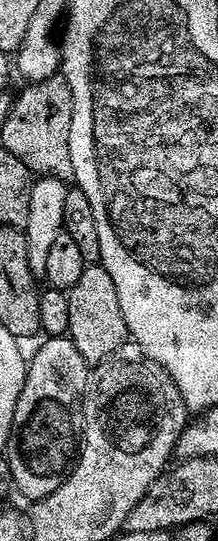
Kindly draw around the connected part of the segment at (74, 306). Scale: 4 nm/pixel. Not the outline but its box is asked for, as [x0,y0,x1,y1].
[66,264,129,364]

